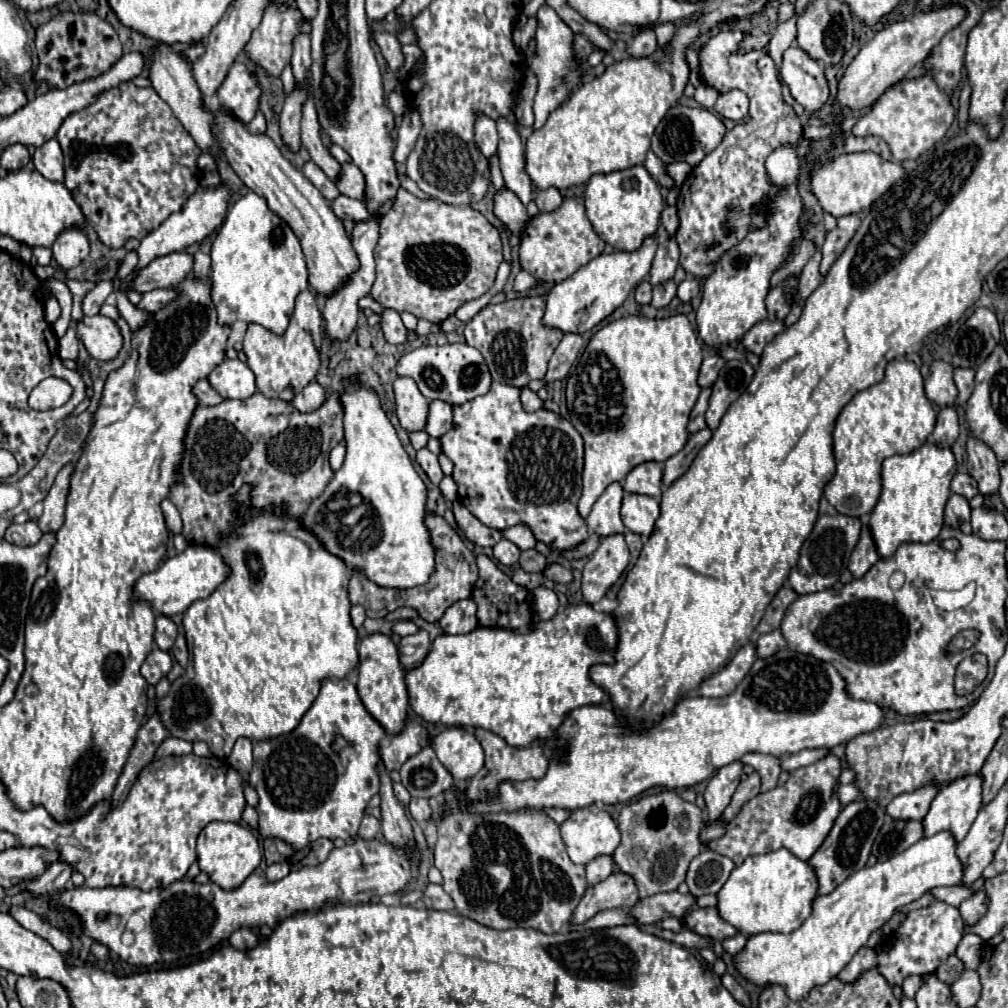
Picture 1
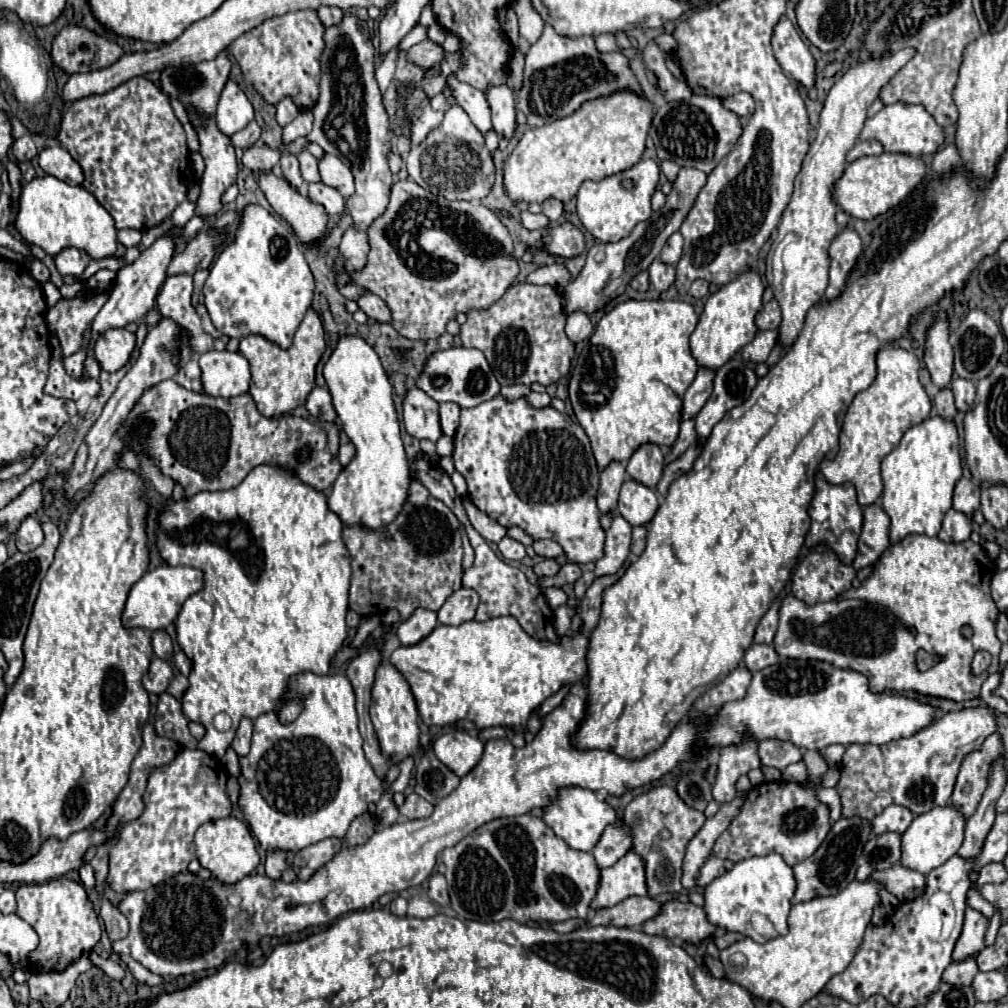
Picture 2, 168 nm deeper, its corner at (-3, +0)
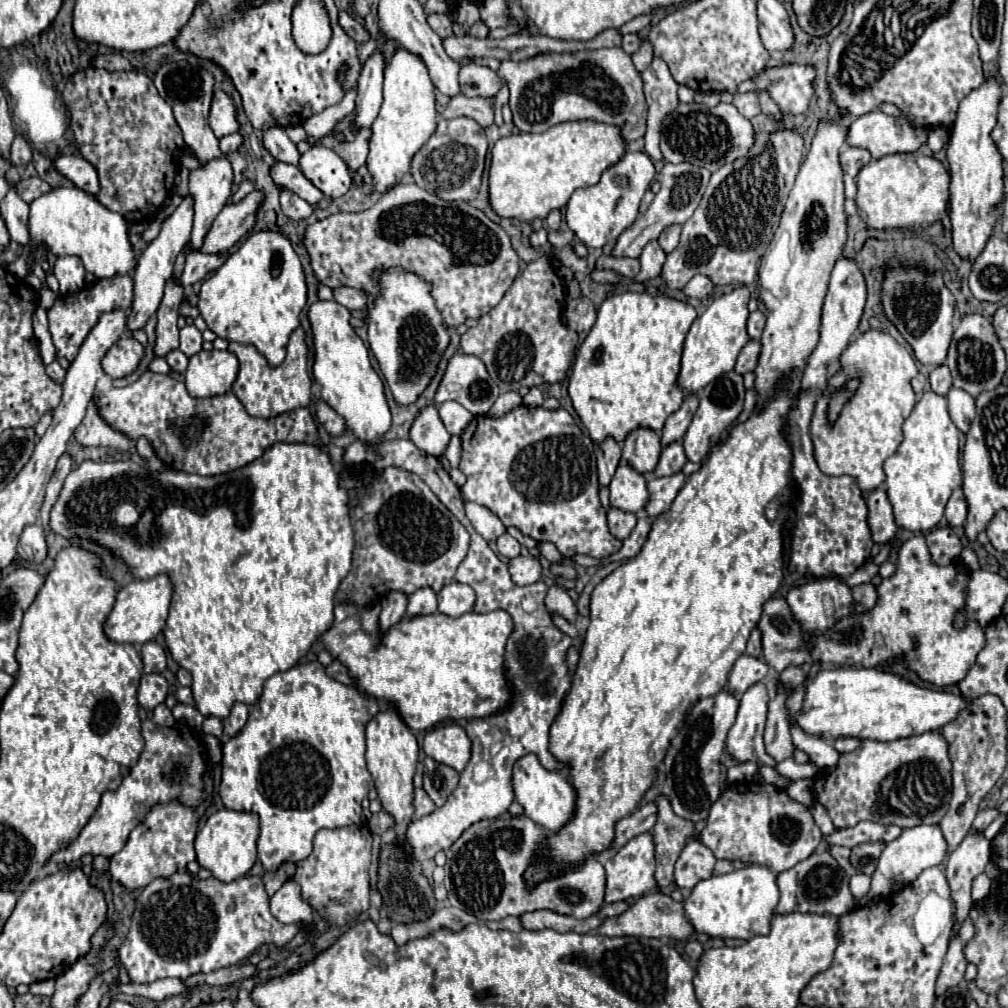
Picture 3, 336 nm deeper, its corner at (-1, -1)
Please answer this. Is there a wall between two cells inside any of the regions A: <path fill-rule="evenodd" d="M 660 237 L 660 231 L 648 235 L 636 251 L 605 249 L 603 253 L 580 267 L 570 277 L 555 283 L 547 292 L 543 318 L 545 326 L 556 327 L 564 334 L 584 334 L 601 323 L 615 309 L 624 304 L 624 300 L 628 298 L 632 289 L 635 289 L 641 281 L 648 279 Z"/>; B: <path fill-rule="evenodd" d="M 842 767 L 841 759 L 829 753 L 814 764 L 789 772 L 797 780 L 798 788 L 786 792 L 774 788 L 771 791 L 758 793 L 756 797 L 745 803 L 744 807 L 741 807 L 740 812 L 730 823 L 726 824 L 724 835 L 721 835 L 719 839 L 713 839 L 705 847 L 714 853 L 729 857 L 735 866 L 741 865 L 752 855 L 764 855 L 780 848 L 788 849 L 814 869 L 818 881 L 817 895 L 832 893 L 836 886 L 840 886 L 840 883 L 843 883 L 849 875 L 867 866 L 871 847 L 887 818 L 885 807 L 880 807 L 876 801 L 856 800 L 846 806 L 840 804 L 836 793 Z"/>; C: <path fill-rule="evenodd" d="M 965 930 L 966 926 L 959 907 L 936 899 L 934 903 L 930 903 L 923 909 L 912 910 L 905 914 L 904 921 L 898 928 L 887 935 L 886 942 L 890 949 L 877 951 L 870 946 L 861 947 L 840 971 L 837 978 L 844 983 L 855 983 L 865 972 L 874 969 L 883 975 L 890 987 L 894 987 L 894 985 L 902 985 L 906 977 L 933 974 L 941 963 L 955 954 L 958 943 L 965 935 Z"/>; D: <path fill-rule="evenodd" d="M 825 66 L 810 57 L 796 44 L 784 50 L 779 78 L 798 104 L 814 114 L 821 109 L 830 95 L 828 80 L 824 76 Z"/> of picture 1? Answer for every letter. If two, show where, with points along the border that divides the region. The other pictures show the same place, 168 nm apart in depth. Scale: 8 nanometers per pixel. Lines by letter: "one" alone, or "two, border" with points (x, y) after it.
A: one
B: two, border (842, 805), (831, 829), (806, 861)
C: one
D: one

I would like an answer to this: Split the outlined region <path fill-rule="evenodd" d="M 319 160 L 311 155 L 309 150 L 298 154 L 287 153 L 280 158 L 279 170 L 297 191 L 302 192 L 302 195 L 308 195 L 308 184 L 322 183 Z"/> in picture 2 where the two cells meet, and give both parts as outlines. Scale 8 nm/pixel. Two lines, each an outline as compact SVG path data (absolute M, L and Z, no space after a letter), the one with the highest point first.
M309 150L298 152L301 175L308 184L322 183L321 174L319 174L319 160L311 155Z
M287 153L282 155L279 161L280 172L283 177L297 189L302 195L308 195L308 183L303 180L298 161L298 154Z

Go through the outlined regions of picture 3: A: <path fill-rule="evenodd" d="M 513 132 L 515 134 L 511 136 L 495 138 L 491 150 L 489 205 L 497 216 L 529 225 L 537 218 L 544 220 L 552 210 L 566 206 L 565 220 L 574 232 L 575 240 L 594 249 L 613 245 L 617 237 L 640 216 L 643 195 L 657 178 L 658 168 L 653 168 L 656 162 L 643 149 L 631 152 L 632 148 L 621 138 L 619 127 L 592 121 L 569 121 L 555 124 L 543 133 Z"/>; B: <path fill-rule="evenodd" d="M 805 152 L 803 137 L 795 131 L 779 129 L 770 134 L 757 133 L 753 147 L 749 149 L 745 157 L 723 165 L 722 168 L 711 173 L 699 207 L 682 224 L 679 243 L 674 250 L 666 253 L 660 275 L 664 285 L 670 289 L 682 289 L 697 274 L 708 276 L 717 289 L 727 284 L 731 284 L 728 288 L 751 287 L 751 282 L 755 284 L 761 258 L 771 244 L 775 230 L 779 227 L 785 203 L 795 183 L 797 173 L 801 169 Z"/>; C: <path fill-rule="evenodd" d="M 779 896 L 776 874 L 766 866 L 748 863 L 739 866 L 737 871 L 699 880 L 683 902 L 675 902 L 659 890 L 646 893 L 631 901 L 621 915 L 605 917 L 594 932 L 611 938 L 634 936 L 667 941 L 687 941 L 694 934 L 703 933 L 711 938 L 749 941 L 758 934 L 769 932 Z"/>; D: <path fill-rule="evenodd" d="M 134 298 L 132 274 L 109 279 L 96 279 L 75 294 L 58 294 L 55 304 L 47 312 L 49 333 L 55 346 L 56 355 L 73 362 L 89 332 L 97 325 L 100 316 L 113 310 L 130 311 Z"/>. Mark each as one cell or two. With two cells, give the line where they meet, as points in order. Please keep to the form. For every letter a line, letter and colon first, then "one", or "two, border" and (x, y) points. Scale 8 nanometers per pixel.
A: two, border (627, 146), (618, 159), (600, 175), (595, 183), (579, 187), (569, 197), (566, 205)
B: one
C: two, border (682, 902), (684, 918), (690, 924), (694, 933)
D: one

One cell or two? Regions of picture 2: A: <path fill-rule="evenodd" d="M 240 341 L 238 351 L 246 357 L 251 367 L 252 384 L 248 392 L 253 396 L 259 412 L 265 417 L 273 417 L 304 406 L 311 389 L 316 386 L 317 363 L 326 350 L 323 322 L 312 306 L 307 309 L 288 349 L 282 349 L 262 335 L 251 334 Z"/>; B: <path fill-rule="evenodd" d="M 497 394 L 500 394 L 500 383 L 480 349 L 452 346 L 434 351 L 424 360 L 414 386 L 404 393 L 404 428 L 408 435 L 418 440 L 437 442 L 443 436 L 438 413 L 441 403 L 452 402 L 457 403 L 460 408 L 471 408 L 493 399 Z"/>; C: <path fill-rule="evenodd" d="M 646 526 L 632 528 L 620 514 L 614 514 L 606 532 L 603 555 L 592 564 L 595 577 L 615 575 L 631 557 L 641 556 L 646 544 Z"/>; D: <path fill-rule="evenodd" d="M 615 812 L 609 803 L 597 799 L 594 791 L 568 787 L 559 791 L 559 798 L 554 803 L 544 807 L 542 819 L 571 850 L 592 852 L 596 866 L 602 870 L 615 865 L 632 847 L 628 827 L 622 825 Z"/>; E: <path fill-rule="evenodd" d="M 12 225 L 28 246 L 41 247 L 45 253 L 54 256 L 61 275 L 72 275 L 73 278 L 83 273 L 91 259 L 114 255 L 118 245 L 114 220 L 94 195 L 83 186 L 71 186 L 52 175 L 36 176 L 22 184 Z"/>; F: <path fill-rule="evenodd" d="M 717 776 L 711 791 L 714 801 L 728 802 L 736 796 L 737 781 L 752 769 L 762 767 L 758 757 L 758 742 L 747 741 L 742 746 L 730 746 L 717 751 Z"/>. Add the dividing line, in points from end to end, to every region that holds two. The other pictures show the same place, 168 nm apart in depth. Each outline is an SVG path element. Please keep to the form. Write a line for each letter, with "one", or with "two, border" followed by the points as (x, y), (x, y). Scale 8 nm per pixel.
A: one
B: two, border (414, 386), (417, 386), (440, 403)
C: two, border (632, 528), (629, 544), (631, 556)
D: two, border (619, 821), (610, 825), (602, 833), (592, 851)
E: two, border (53, 255), (65, 246), (76, 246), (82, 248), (92, 258)
F: one

